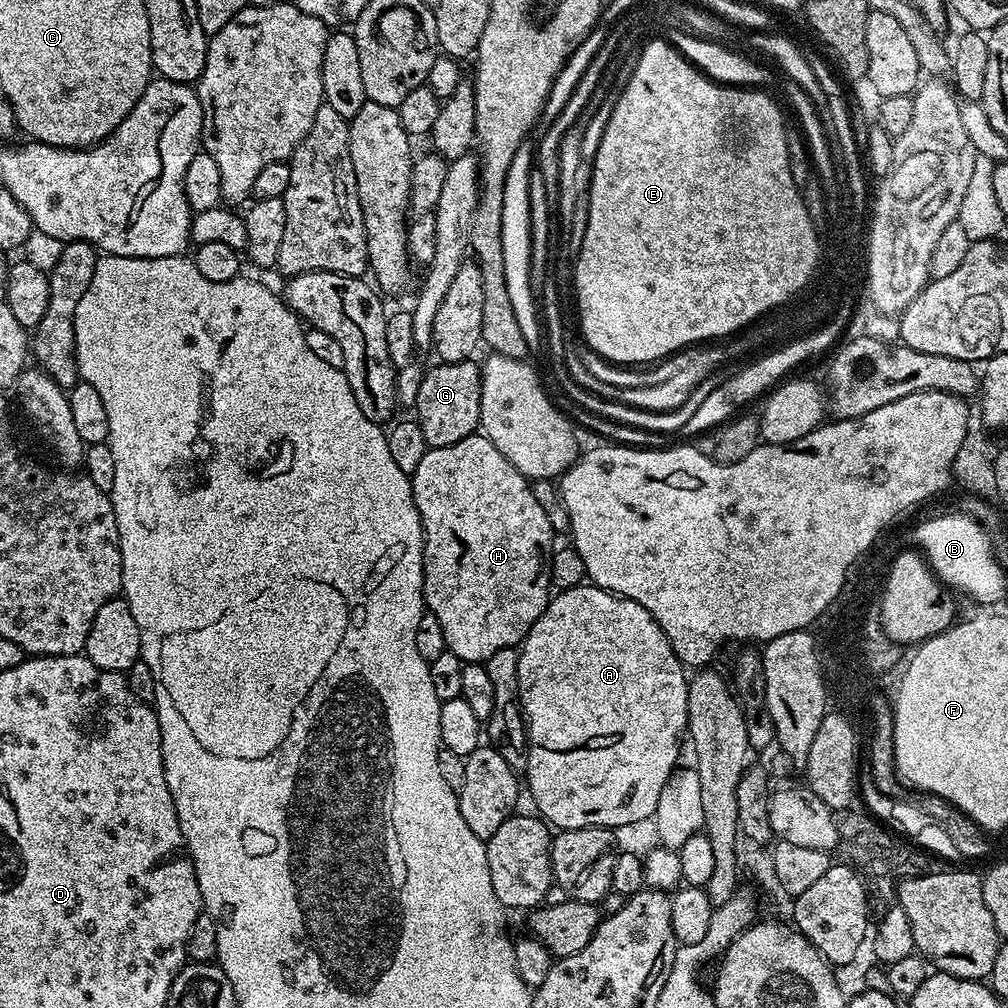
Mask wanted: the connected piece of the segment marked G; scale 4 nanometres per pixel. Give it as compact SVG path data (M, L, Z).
M463 360L453 364L440 362L435 366L437 368L429 367L425 371L414 407L415 423L419 424L429 448L450 446L454 442L462 442L462 438L473 435L480 427L482 410L482 378L479 363Z

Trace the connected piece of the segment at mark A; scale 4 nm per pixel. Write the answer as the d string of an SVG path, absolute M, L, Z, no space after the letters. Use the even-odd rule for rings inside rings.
M585 582L579 588L566 588L557 591L555 595L549 599L546 610L538 618L538 622L534 622L534 626L528 631L527 636L524 637L522 643L519 645L518 651L520 657L518 658L518 690L520 691L520 706L524 710L524 719L526 721L526 736L528 749L528 770L526 773L526 792L532 795L532 800L536 803L535 811L553 829L563 830L566 828L610 828L613 830L621 830L620 828L628 828L631 824L640 824L643 820L651 821L656 814L656 807L658 806L658 798L662 798L662 790L666 786L666 782L672 773L676 771L679 765L680 747L682 741L685 739L688 731L687 724L687 690L689 677L684 676L686 673L685 665L681 664L680 659L674 654L674 650L670 646L670 642L666 638L666 634L658 626L658 622L654 622L654 618L650 614L650 610L646 610L642 606L638 606L638 602L627 600L625 596L618 596L614 592L607 592L605 588L597 588L591 583Z

